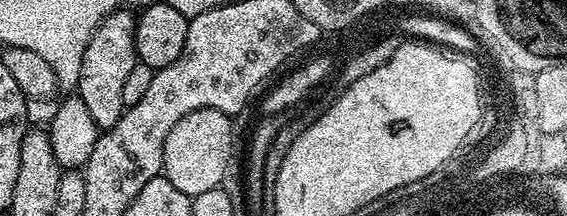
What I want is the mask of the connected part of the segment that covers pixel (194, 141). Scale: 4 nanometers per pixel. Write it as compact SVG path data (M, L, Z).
M198 109L181 119L163 144L163 171L162 176L177 187L186 197L192 198L201 195L201 191L220 188L224 184L223 176L227 173L227 168L231 165L231 121L232 118L226 113L216 109Z

